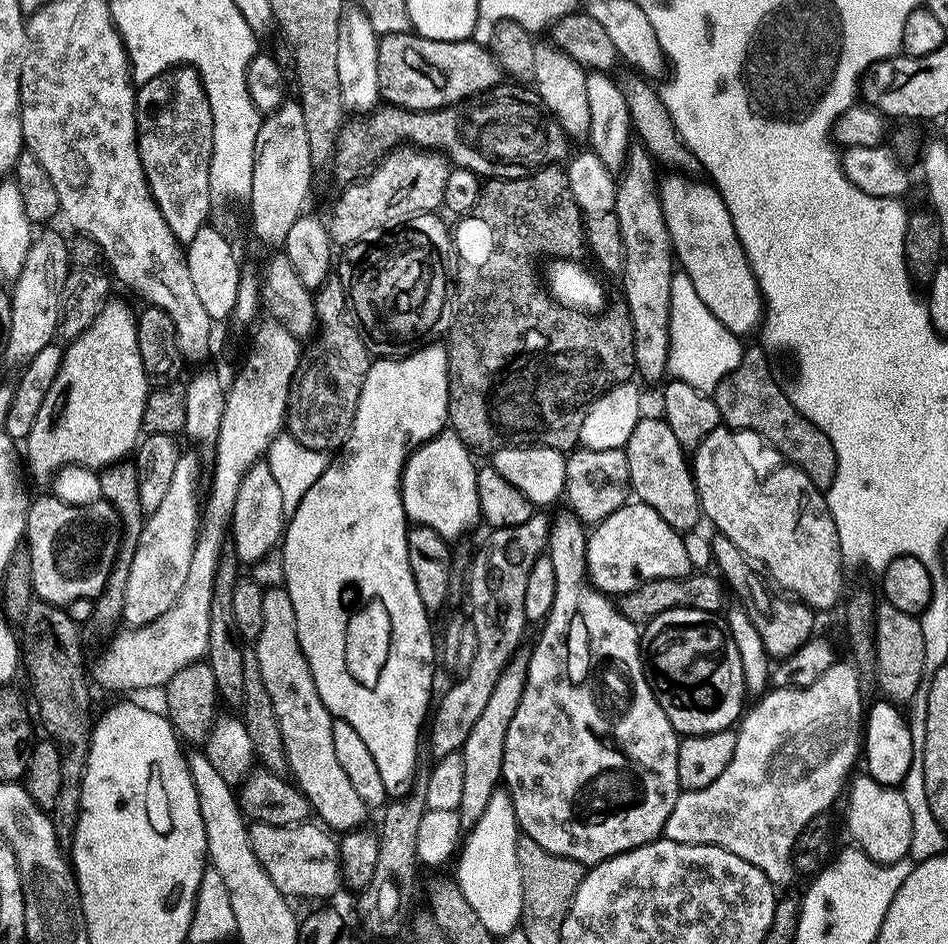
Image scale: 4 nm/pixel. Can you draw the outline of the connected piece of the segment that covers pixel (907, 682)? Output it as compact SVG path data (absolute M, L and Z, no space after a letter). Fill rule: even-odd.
M886 602L876 609L876 671L878 688L897 706L908 706L922 685L926 661L926 645L917 617L902 614Z

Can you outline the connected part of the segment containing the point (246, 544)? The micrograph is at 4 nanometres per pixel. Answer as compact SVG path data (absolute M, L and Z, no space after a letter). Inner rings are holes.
M261 462L250 469L238 490L238 502L230 525L230 544L241 565L256 564L272 551L281 547L286 535L286 517L282 506L282 490L274 482L274 474L267 463Z

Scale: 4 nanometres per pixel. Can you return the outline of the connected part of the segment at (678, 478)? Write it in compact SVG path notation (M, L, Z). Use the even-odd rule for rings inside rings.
M641 418L626 451L632 479L631 491L639 503L650 506L650 510L658 510L658 515L675 532L688 534L691 528L699 526L700 520L702 524L700 495L692 477L689 457L678 438L674 438L674 430L670 430L667 420Z

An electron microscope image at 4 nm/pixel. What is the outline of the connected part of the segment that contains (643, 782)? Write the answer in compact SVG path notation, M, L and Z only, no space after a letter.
M564 510L557 520L551 521L548 548L550 559L554 562L554 574L558 578L558 594L552 613L548 615L543 625L544 633L541 634L536 649L531 649L530 652L526 692L522 694L522 706L518 706L518 714L514 714L514 722L510 722L510 734L506 734L502 780L508 795L514 802L520 831L527 839L529 836L548 856L562 856L569 862L577 860L580 864L595 866L603 864L605 860L612 860L623 852L632 852L636 848L642 848L646 844L661 839L676 800L682 795L678 782L678 754L682 740L670 722L670 718L666 718L666 710L662 710L662 706L656 701L652 687L648 685L648 679L644 673L641 629L630 623L609 597L603 592L596 591L588 579L588 538L589 533L585 525L581 524L578 517L573 516L571 511Z

